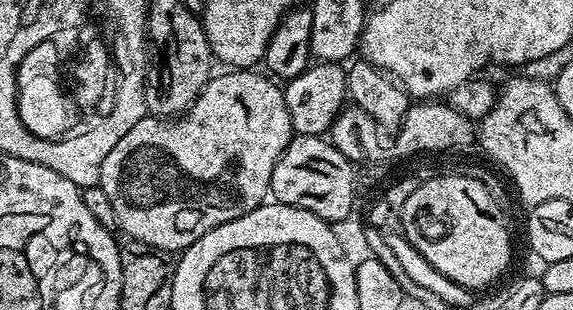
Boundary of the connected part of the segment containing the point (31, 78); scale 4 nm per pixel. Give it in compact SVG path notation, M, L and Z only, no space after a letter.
M54 40L37 43L37 47L33 47L25 59L21 59L17 71L17 111L21 123L25 123L25 127L37 135L37 139L61 141L72 136L80 125L76 98L63 90L63 81L59 78L59 49L55 44Z

